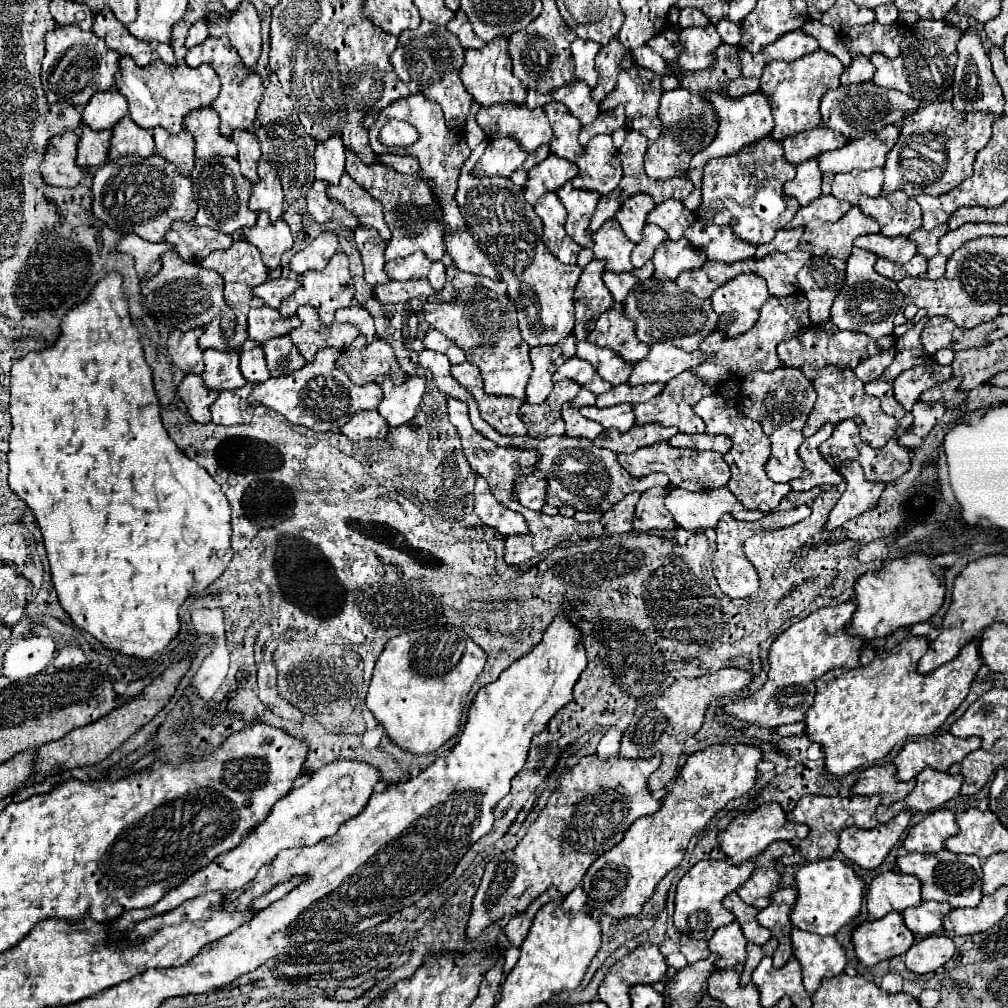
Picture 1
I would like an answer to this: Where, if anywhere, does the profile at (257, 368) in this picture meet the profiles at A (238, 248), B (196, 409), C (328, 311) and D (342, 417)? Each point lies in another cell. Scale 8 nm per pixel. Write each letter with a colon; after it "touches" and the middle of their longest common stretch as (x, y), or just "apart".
A: touches (242, 343)
B: apart
C: apart
D: touches (262, 381)

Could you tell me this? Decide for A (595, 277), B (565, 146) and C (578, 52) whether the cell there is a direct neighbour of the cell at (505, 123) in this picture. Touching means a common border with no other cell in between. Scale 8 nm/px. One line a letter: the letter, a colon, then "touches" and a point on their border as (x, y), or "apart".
A: apart
B: touches (549, 124)
C: apart

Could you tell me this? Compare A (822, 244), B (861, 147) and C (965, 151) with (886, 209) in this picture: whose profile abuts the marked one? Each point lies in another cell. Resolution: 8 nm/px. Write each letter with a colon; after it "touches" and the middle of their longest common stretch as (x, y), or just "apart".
A: touches (870, 216)
B: apart
C: touches (899, 191)

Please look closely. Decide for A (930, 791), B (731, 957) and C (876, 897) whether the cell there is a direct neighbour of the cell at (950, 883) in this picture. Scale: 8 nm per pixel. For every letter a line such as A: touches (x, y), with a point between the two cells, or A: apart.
A: apart
B: apart
C: touches (915, 877)

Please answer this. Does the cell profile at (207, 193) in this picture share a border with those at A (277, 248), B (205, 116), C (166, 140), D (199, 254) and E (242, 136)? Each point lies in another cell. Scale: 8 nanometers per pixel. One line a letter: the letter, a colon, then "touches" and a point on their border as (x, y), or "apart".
A: touches (249, 226)
B: touches (216, 157)
C: touches (193, 167)
D: touches (213, 229)
E: touches (242, 173)

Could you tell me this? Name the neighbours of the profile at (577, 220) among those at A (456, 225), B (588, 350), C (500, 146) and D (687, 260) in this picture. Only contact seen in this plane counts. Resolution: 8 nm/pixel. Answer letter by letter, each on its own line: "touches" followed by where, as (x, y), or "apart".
A: apart
B: apart
C: apart
D: apart

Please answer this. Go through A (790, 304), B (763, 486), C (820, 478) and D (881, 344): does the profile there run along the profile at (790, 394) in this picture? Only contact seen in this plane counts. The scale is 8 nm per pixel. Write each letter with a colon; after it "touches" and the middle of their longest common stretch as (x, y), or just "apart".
A: touches (761, 370)
B: touches (767, 437)
C: touches (801, 459)
D: touches (800, 370)

